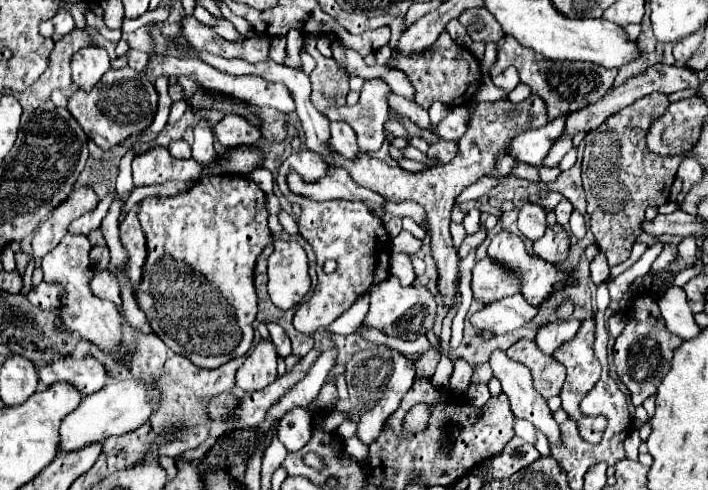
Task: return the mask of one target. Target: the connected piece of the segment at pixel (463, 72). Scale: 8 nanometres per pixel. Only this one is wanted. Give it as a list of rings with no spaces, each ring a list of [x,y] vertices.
[[[441,32],[441,36],[437,38],[433,48],[427,48],[419,54],[413,56],[393,55],[393,62],[397,70],[407,72],[409,82],[415,88],[415,102],[431,108],[433,102],[443,102],[443,104],[463,104],[467,94],[475,94],[475,90],[481,84],[481,72],[477,68],[479,60],[467,50],[467,48],[459,48],[457,44],[453,44],[451,36],[447,32]]]

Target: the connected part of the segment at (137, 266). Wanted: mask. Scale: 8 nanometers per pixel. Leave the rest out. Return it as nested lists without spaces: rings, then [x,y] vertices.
[[[137,206],[127,212],[125,222],[119,225],[119,235],[123,246],[129,252],[127,276],[129,276],[129,280],[139,284],[141,282],[141,266],[145,264],[145,234],[141,232],[141,224],[139,224],[137,213]]]

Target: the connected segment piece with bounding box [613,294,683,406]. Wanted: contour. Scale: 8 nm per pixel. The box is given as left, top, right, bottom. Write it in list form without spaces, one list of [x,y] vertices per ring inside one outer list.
[[[643,294],[635,298],[635,302],[643,302],[643,304],[639,304],[635,310],[633,308],[629,310],[627,326],[623,334],[615,340],[613,350],[615,350],[617,376],[629,388],[633,406],[641,406],[645,398],[657,394],[657,386],[661,384],[663,376],[671,368],[673,352],[683,344],[683,340],[665,328],[665,322],[661,320],[661,314],[659,314],[659,306],[651,298],[651,294]]]

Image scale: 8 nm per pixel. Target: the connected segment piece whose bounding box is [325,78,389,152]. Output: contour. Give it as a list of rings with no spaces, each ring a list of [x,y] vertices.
[[[379,78],[365,80],[361,98],[355,106],[333,106],[325,110],[329,122],[345,122],[357,132],[357,143],[361,152],[375,152],[385,140],[383,122],[387,120],[387,84]]]

